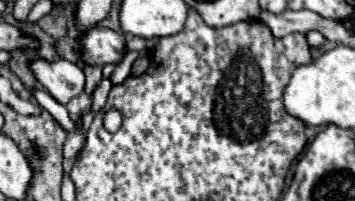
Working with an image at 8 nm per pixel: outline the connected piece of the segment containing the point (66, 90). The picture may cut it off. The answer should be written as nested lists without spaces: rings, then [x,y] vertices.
[[[35,58],[29,62],[29,68],[37,82],[41,82],[41,86],[61,104],[83,92],[85,74],[77,64],[69,60],[59,58],[49,62],[45,58]]]

